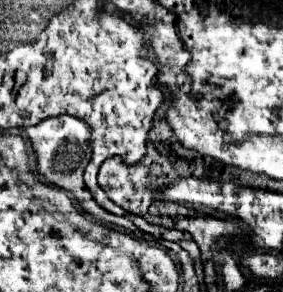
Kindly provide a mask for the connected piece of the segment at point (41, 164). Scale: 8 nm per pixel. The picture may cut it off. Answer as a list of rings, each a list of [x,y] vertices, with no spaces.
[[[62,114],[62,116],[54,116],[54,118],[44,118],[36,126],[24,128],[24,136],[30,138],[32,148],[38,154],[38,170],[40,170],[40,174],[44,174],[44,178],[50,184],[72,192],[76,196],[76,200],[80,202],[82,210],[92,214],[96,220],[106,222],[106,224],[124,226],[122,216],[114,216],[114,214],[102,210],[102,206],[98,206],[98,202],[94,202],[90,190],[84,184],[82,174],[84,174],[84,168],[88,166],[88,160],[90,160],[90,130],[92,128],[86,126],[86,122],[82,122],[80,118]]]

